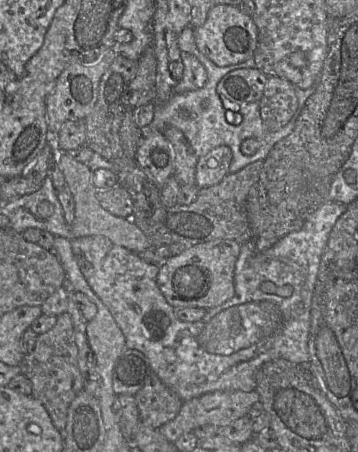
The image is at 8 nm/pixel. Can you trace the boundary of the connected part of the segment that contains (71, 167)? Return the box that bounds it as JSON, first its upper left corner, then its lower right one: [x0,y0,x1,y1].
[57,153,152,253]

